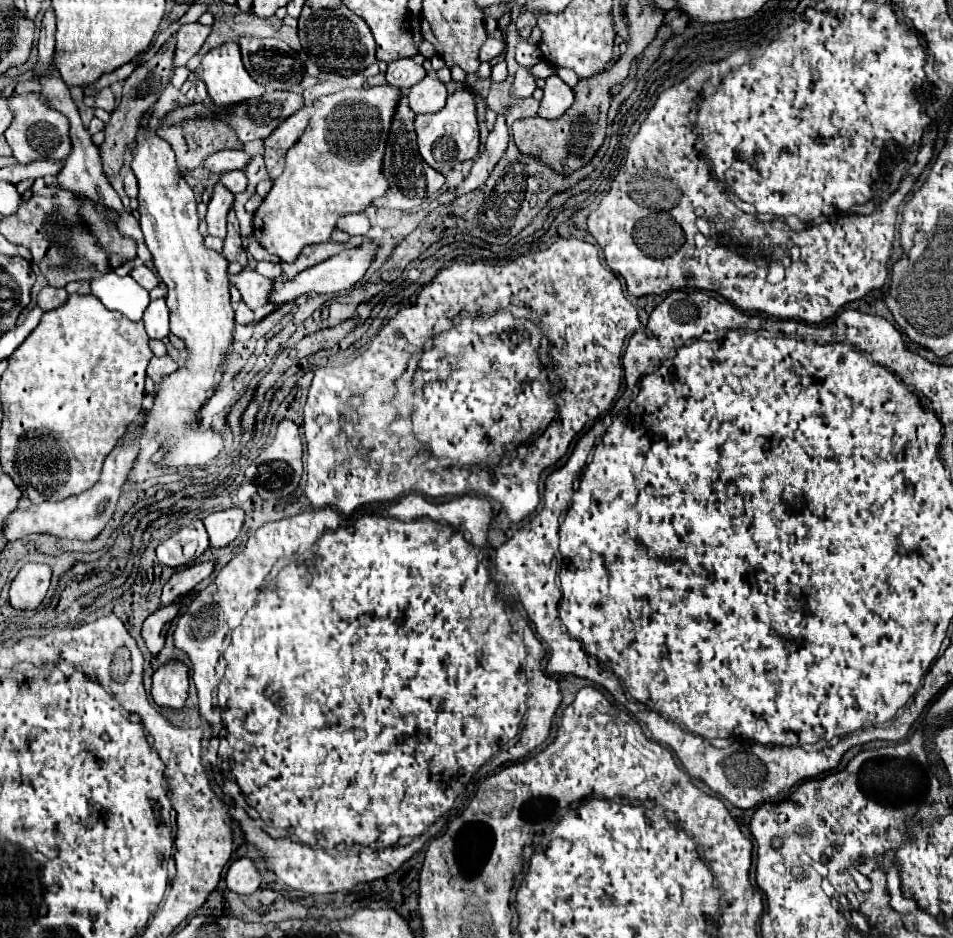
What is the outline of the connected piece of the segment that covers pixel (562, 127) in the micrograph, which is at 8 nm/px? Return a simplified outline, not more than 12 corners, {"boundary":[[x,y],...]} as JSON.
{"boundary":[[612,71],[580,79],[558,119],[518,119],[516,147],[558,173],[606,135]]}

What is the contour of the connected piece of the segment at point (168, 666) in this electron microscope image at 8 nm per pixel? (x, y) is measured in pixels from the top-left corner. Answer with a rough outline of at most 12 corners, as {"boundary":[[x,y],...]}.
{"boundary":[[158,667],[150,693],[160,707],[182,709],[188,667]]}

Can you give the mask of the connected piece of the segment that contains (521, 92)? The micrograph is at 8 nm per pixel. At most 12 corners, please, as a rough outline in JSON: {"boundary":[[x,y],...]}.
{"boundary":[[524,67],[516,71],[510,99],[526,99],[536,89],[534,77]]}

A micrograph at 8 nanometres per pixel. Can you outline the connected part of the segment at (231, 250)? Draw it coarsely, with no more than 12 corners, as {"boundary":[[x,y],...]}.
{"boundary":[[228,215],[228,235],[222,253],[228,263],[246,265],[238,219]]}

